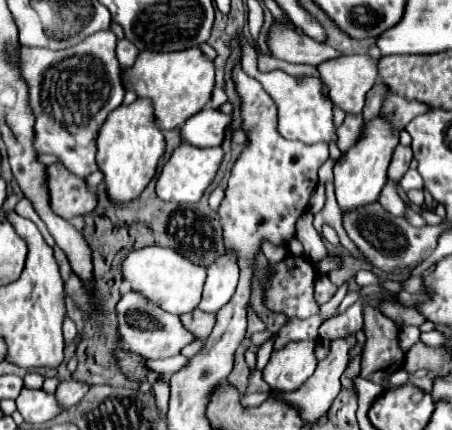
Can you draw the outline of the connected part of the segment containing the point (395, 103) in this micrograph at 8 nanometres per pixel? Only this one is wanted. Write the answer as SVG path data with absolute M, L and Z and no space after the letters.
M388 94L386 102L382 106L382 114L388 116L398 130L404 128L412 118L416 118L420 114L426 114L428 110L430 110L428 104L422 104L418 100L404 100L396 94Z

